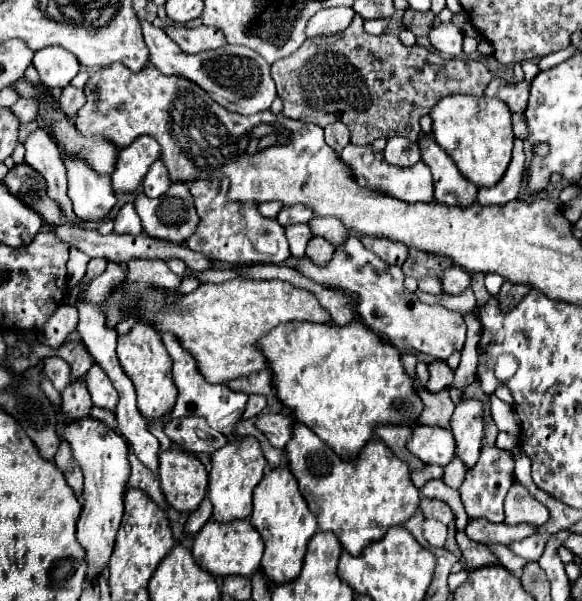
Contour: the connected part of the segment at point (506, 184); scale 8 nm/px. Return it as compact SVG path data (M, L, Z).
M517 138L515 140L515 148L513 148L513 160L511 160L505 176L495 186L479 188L477 196L478 203L482 206L507 204L509 200L517 198L517 194L521 190L523 176L525 176L523 140Z

